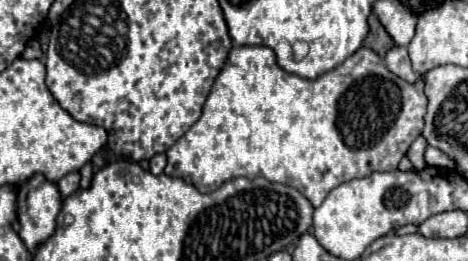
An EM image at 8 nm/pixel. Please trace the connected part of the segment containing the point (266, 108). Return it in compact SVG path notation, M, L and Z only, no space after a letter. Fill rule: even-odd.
M233 47L203 105L201 119L167 151L165 173L185 179L205 193L235 177L261 175L273 183L295 187L313 207L319 207L333 187L349 179L365 177L373 171L397 171L409 145L423 131L425 107L423 81L405 83L367 47L357 49L339 67L315 81L283 71L269 47Z

